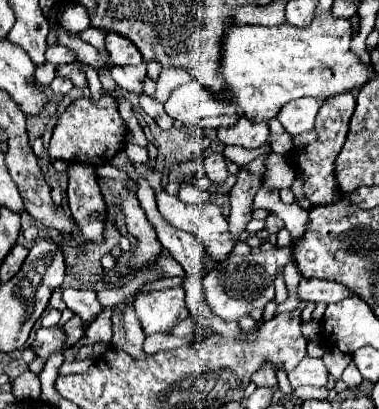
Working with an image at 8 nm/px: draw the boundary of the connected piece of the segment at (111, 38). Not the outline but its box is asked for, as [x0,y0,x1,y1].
[105,33,143,65]

